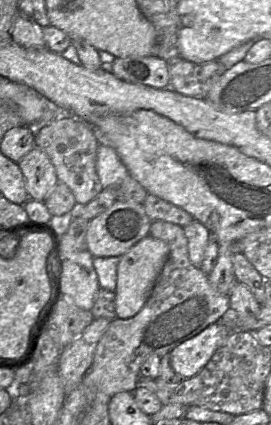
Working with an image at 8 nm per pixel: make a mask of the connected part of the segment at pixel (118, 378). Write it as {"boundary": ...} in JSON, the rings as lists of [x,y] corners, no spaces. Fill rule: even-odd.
{"boundary":[[[152,221],[148,235],[168,244],[167,260],[142,309],[128,319],[114,318],[102,334],[95,348],[92,365],[82,379],[82,383],[86,388],[91,388],[94,395],[106,395],[110,398],[119,392],[134,392],[138,386],[140,366],[149,355],[162,356],[169,353],[181,342],[197,335],[207,326],[222,320],[230,308],[228,295],[217,292],[211,286],[208,275],[191,263],[183,227],[166,221]]]}

